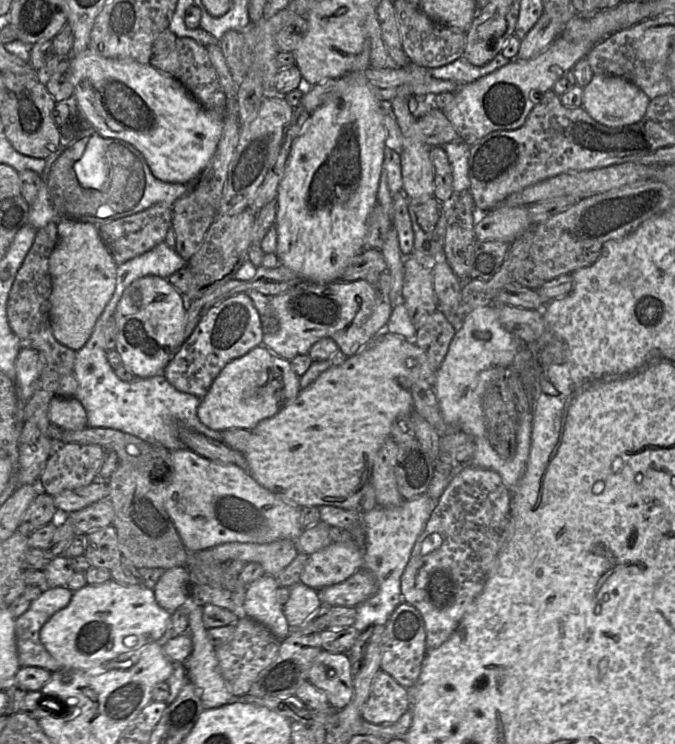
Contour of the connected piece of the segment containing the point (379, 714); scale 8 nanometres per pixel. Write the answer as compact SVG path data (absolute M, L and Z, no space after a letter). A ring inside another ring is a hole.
M382 669L374 676L362 718L376 725L393 725L410 708L410 691Z

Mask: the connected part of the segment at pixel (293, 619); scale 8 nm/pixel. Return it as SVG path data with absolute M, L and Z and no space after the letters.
M299 582L290 587L289 599L283 606L283 613L291 629L297 628L313 616L321 604L317 590Z

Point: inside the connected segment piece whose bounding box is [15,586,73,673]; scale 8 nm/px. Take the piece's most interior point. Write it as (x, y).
(31, 652)

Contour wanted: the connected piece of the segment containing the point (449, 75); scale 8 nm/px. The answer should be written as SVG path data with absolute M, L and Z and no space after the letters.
M501 52L483 66L472 65L464 56L461 56L450 64L429 68L427 71L437 79L451 80L462 86L494 72L508 62L509 60Z

